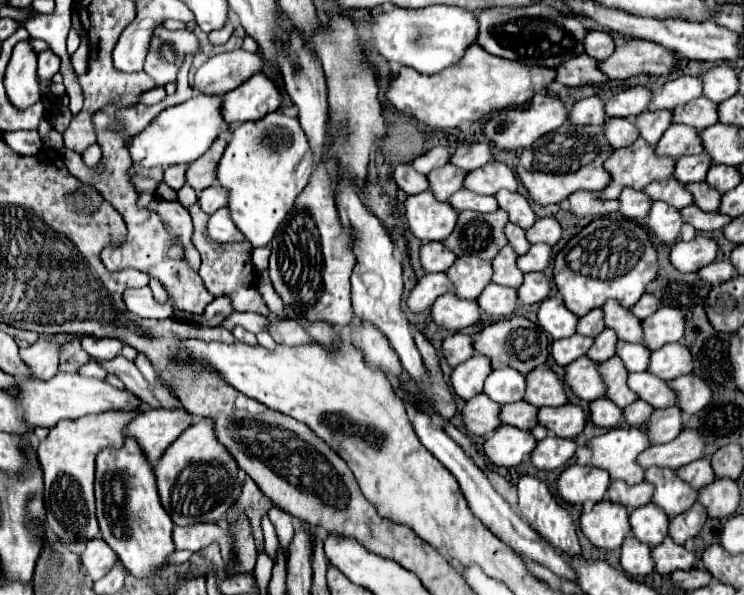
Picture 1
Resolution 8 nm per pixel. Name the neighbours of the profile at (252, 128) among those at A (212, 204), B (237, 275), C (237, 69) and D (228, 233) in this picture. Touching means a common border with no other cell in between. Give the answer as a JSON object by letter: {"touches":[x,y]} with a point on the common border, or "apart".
{"A":{"touches":[227,192]},"B":{"touches":[249,243]},"C":"apart","D":{"touches":[234,223]}}

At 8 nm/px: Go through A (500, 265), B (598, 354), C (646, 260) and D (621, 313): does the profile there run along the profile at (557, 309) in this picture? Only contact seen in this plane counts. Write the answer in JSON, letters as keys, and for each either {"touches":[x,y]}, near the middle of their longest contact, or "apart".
{"A":"apart","B":"apart","C":{"touches":[565,305]},"D":"apart"}

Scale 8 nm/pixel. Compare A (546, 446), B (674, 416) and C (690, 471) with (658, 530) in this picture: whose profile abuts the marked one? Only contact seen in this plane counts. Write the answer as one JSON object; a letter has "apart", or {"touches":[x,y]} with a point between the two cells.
{"A":"apart","B":"apart","C":"apart"}

